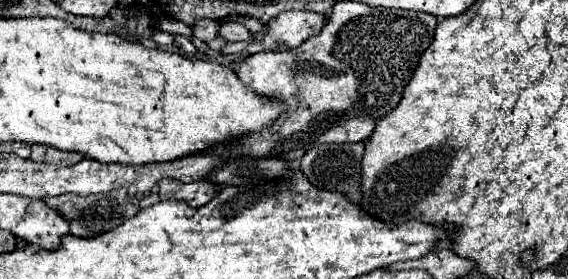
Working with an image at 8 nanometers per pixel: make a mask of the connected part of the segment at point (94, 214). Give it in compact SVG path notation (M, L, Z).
M126 188L120 190L110 190L108 194L92 194L92 196L76 196L76 194L62 194L56 198L44 198L44 202L54 208L68 224L70 224L70 234L72 236L82 236L82 238L92 238L98 234L104 234L108 230L114 230L116 226L122 226L126 220L134 218L138 208L128 200Z

